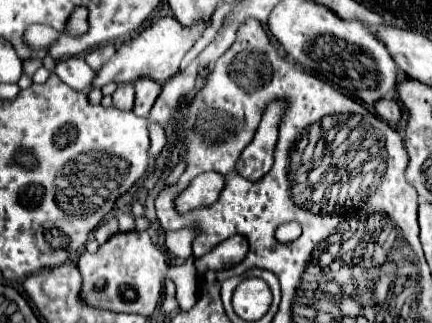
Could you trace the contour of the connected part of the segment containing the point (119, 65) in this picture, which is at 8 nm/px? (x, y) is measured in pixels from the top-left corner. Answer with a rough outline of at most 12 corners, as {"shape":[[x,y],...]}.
{"shape":[[158,18],[98,72],[108,82],[160,84],[208,28]]}

